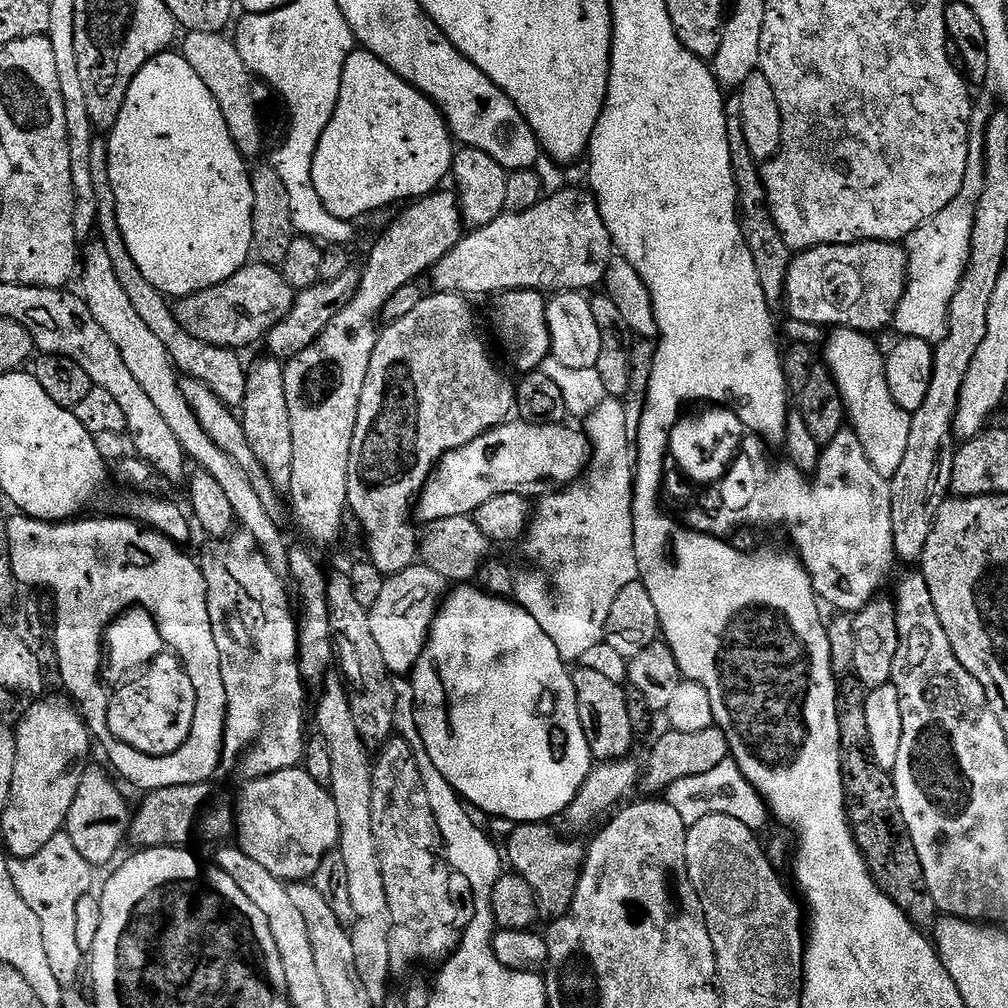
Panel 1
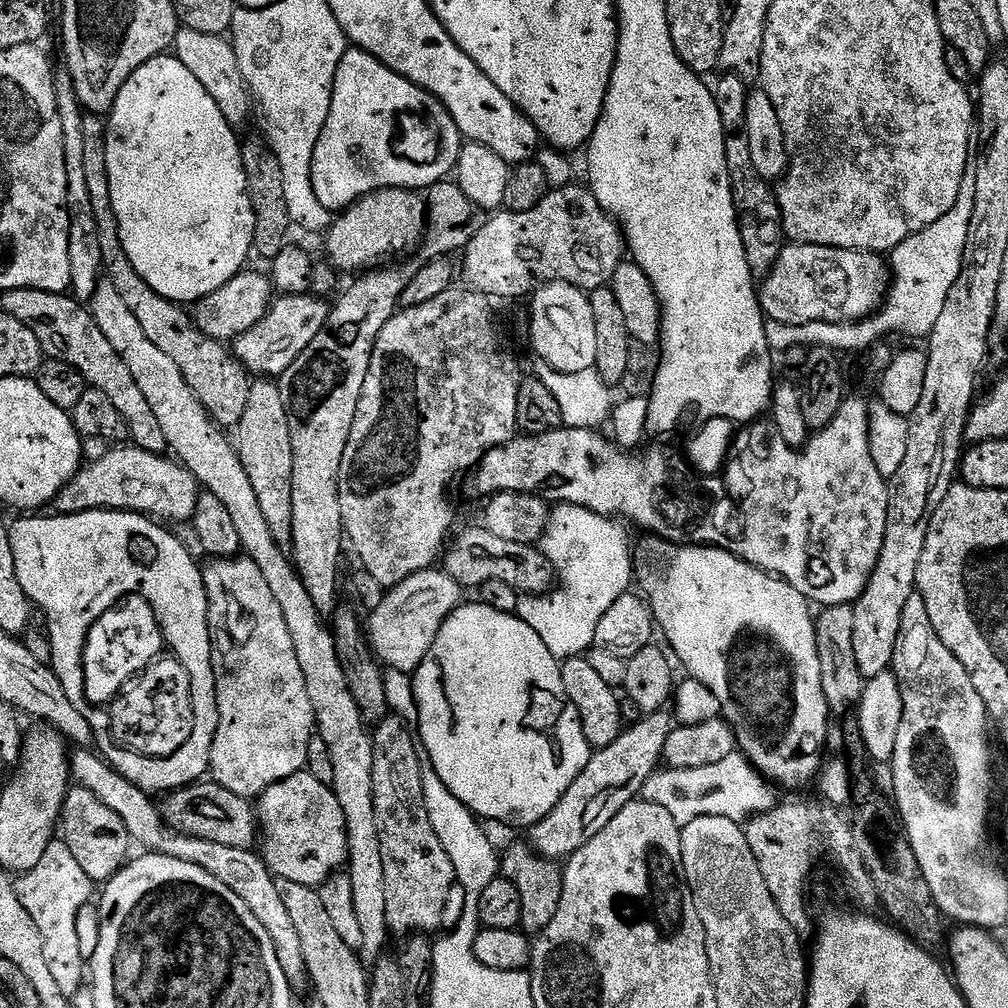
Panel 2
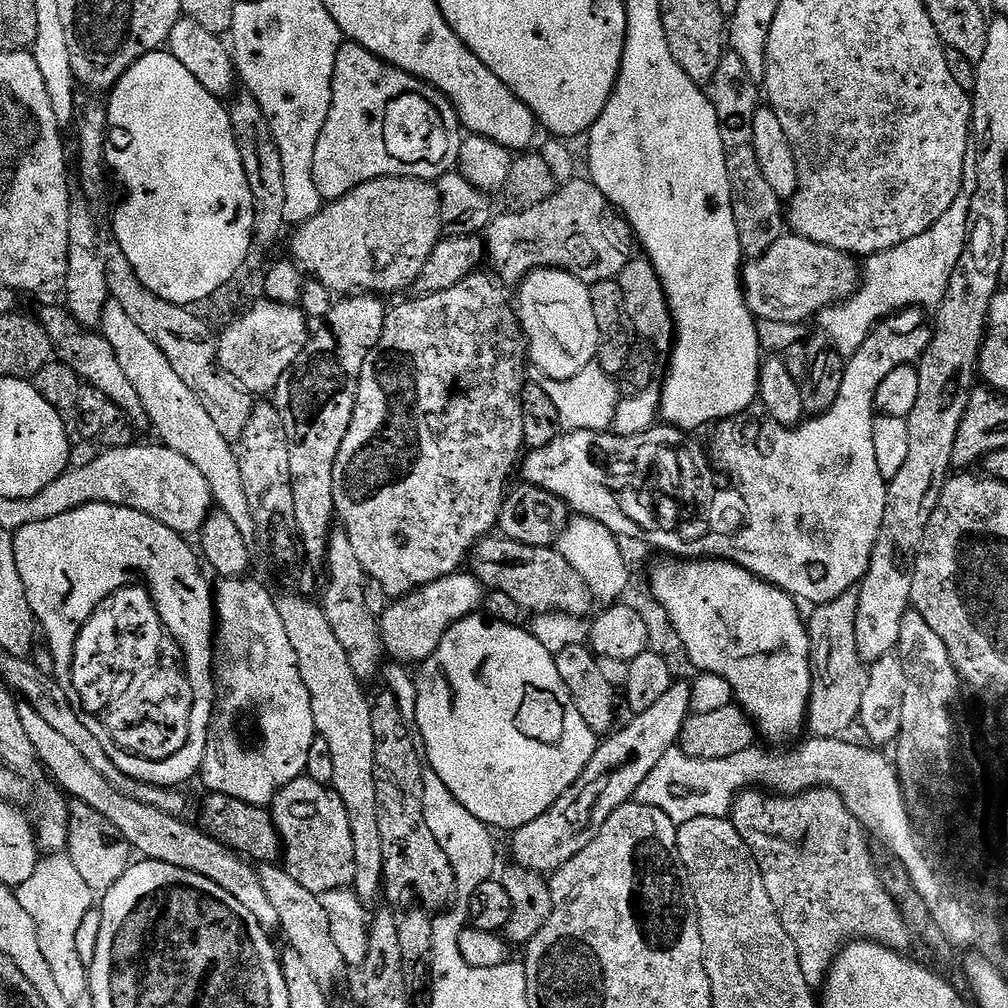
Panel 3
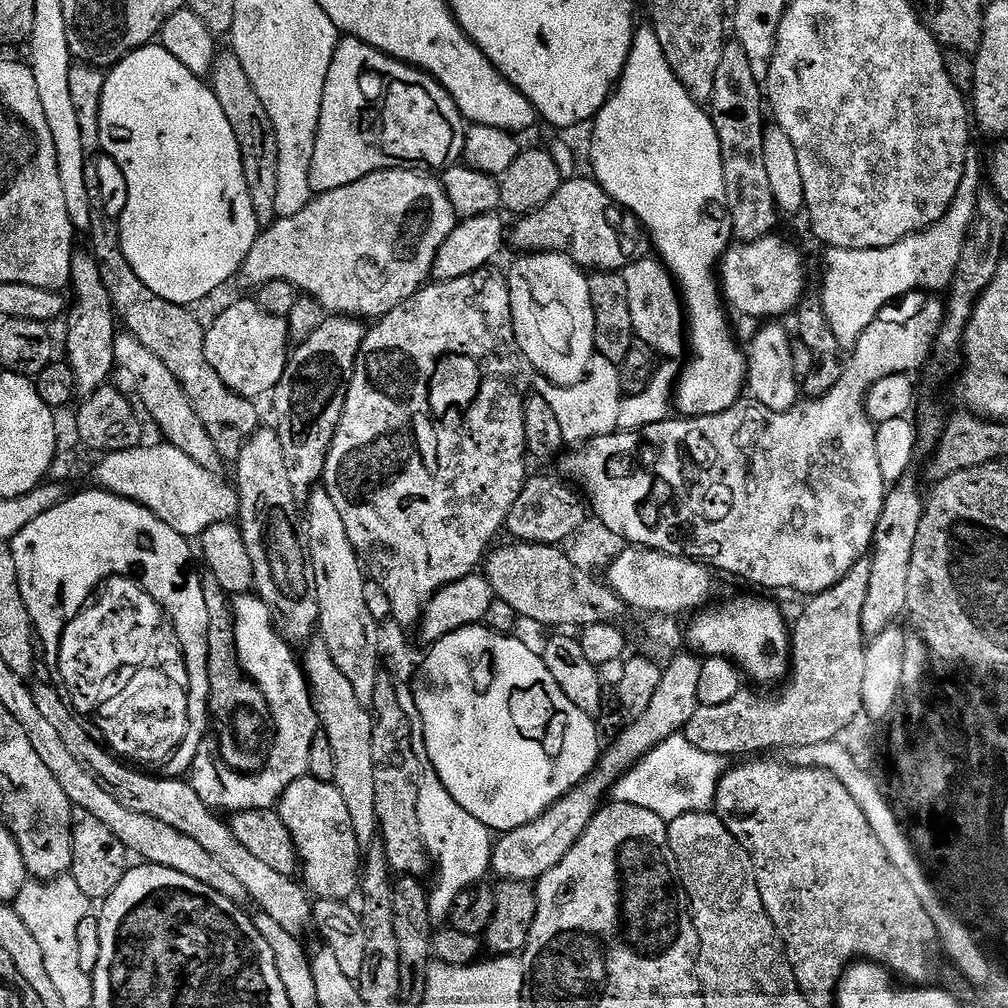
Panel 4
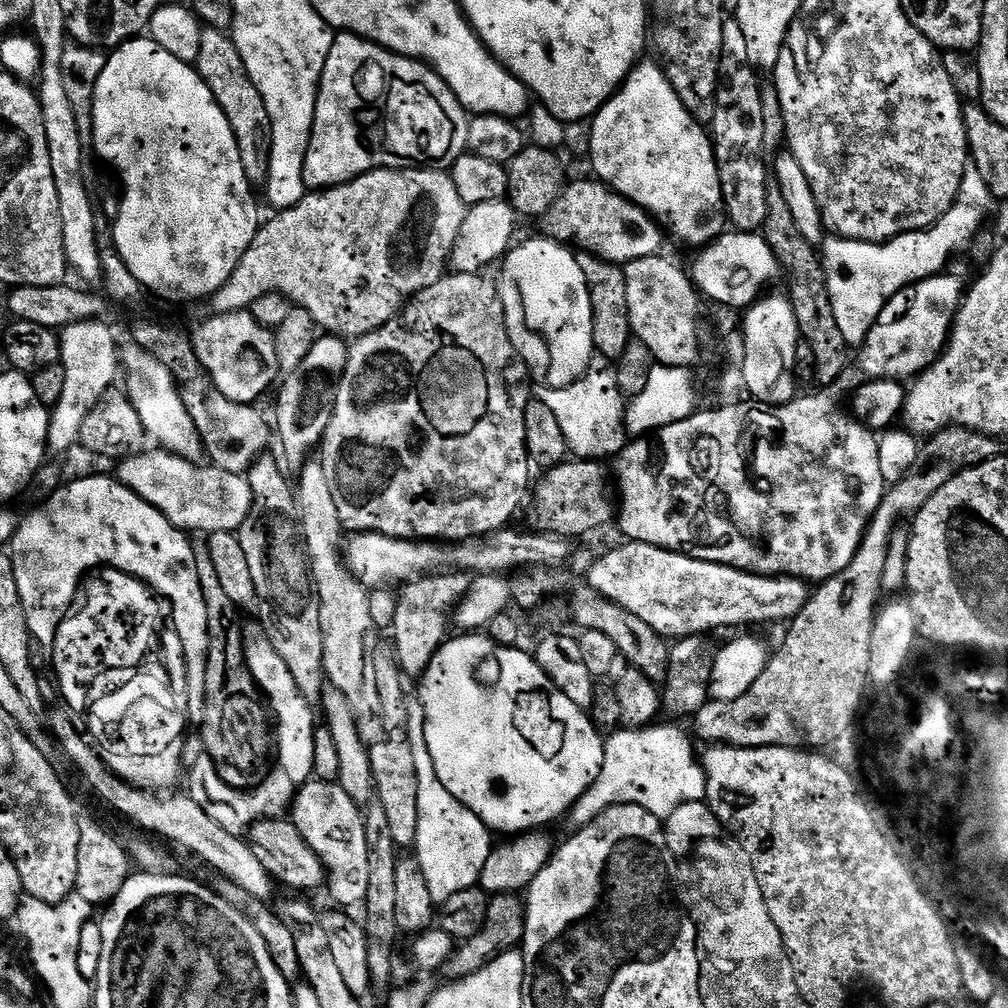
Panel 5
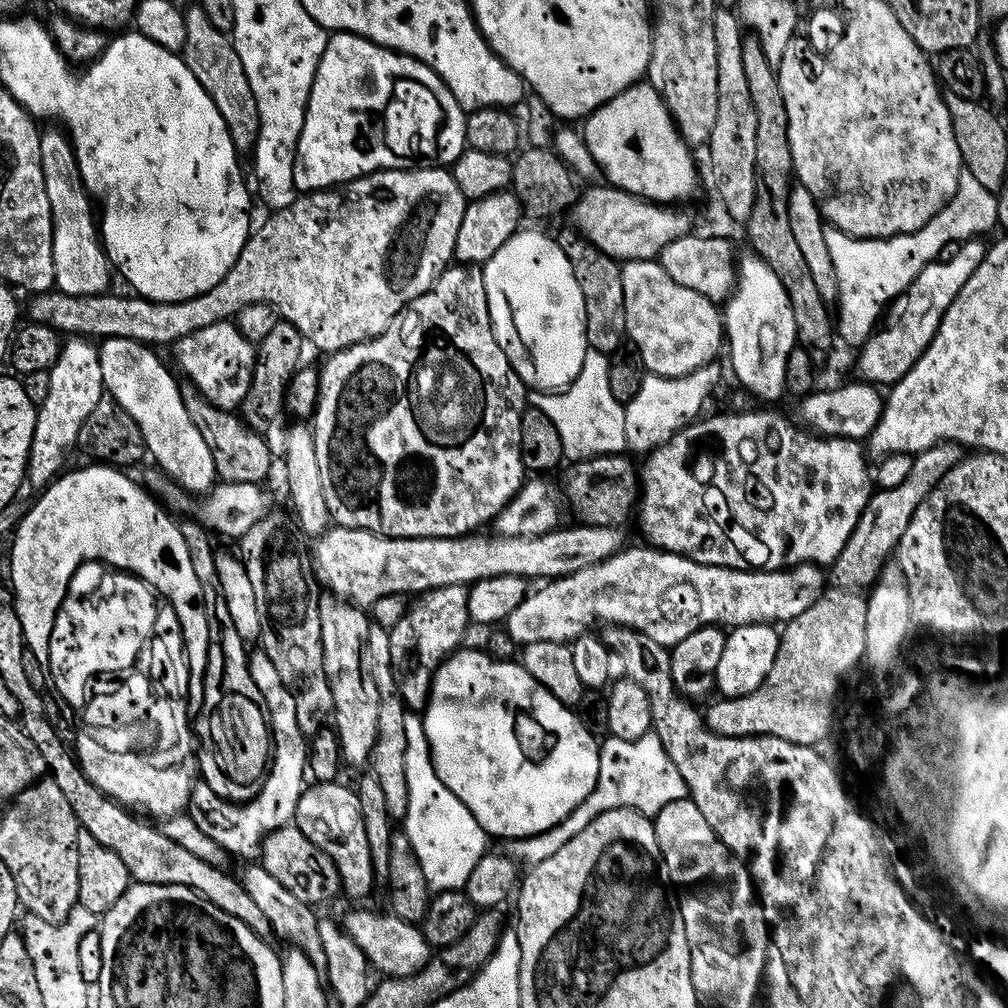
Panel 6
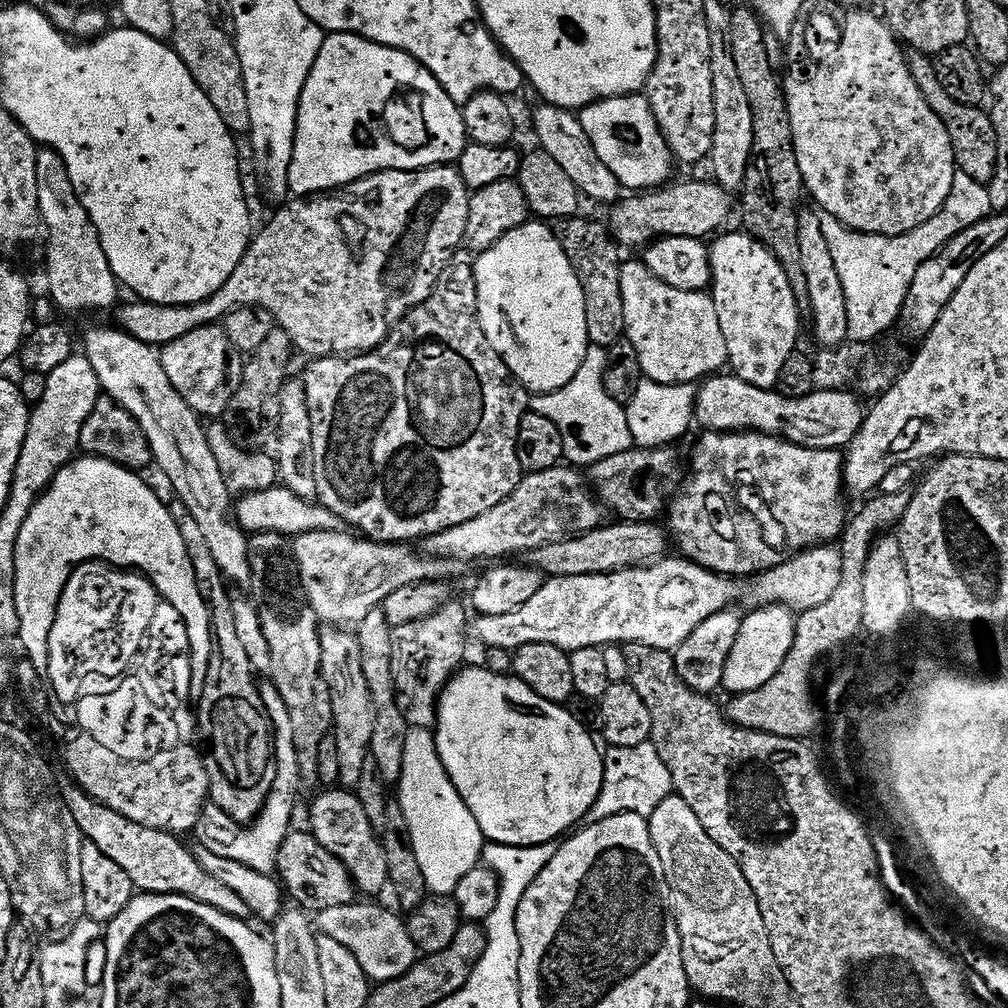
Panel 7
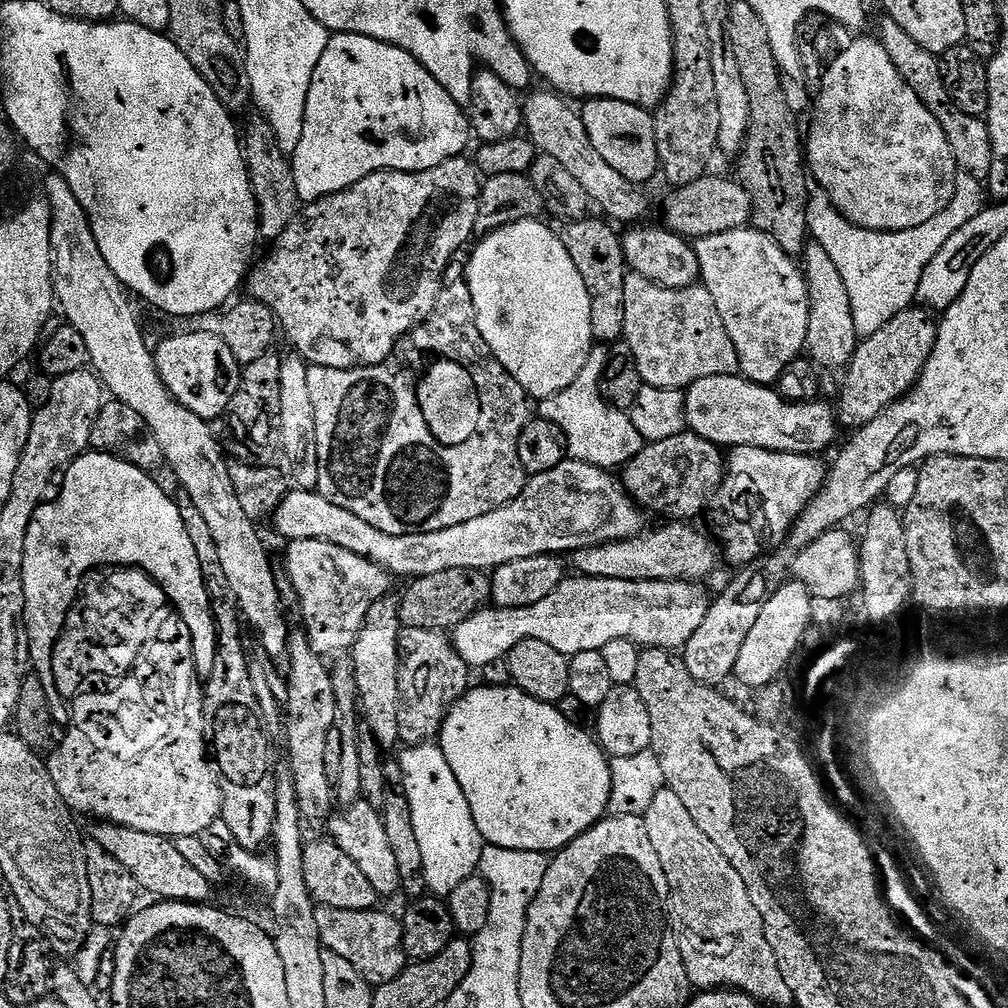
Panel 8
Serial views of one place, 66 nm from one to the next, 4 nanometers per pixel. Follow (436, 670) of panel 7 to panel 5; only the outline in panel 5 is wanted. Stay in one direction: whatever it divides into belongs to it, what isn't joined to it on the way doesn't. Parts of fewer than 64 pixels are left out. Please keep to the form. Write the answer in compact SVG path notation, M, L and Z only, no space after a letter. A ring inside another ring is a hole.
M452 570L447 574L429 574L399 589L390 640L396 649L396 663L405 677L424 675L436 651L449 639L450 617L456 605L467 596L472 582L473 577L469 573Z

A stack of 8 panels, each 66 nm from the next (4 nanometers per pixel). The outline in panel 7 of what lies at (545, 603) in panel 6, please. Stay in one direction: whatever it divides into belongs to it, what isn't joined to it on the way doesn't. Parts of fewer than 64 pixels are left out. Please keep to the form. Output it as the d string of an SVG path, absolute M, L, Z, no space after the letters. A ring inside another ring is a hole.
M839 547L805 548L803 552L797 552L795 556L791 556L784 564L759 573L751 581L753 584L748 596L756 606L782 604L785 608L800 612L810 610L814 606L822 606L822 602L828 601L842 582L842 562ZM687 558L668 559L610 574L545 579L542 590L514 614L480 616L474 624L475 639L477 636L485 649L515 650L527 644L549 644L571 654L587 648L645 644L672 652L706 618L736 606L744 588L739 579L710 572Z

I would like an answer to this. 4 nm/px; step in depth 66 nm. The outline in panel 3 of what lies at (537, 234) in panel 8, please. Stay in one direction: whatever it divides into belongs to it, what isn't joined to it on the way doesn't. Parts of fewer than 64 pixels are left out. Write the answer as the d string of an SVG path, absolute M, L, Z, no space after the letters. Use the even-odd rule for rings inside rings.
M539 268L520 281L518 291L520 291L520 304L518 300L520 327L531 363L533 360L549 380L569 380L574 378L574 374L586 370L586 366L595 361L598 350L598 322L594 322L594 306L590 302L589 285L560 268Z

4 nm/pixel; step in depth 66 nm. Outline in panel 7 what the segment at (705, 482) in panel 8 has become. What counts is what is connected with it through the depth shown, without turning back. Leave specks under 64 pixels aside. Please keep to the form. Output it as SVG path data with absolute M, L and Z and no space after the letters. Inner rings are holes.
M633 446L622 454L602 458L602 462L591 465L590 483L600 503L611 515L613 512L616 515L613 517L620 522L629 520L646 524L659 521L661 519L659 516L663 512L665 515L670 501L677 495L676 487L680 483L683 485L686 480L686 460L684 462L680 457L678 448L676 446L662 448Z

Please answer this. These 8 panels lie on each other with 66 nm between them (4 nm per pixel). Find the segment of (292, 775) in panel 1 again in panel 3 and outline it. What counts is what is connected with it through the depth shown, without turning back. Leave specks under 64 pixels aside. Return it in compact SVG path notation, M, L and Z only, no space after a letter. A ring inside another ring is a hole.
M301 778L290 782L274 797L270 811L282 841L282 866L290 878L294 878L294 882L317 894L351 885L354 878L354 837L350 834L350 818L346 818L346 806L342 806L342 798L338 798L335 790L329 785Z

